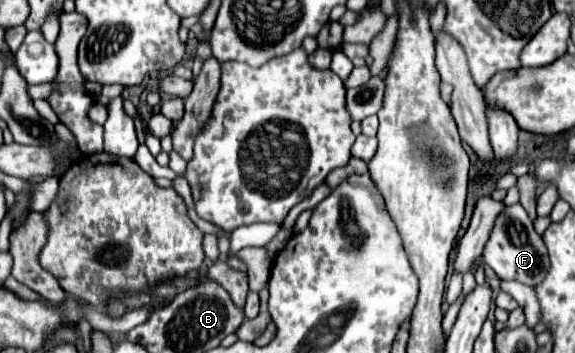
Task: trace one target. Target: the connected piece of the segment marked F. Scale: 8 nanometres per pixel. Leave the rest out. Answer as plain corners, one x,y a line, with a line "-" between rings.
520,203
506,207
498,215
494,231
484,247
484,263
488,263
502,281
520,281
530,287
540,285
540,281
544,281
544,277
548,275
550,271
548,249
542,237
534,231
530,217
526,215

